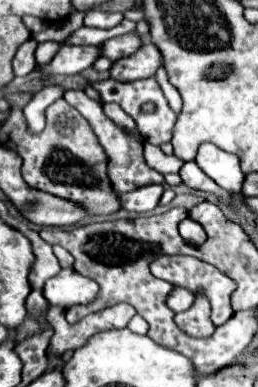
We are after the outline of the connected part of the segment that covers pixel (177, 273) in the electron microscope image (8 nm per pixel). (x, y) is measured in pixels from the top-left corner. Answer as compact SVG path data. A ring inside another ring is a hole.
M160 256L156 258L152 264L150 264L150 272L156 276L156 278L162 278L166 282L174 284L176 286L182 286L182 288L188 288L192 294L196 294L198 290L208 298L210 302L210 308L212 308L212 322L216 326L224 324L230 316L232 316L232 308L230 308L230 294L234 292L234 286L232 280L228 280L228 276L224 276L218 268L198 260L198 258L192 258L192 256Z

